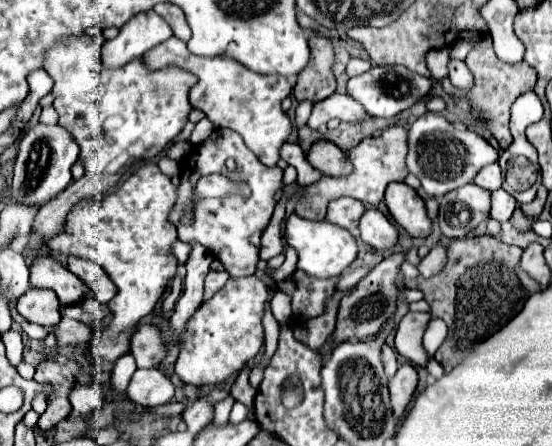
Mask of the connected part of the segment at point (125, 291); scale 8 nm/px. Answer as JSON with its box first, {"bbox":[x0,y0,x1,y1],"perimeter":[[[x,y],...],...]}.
{"bbox":[71,162,179,363],"perimeter":[[[147,162],[129,174],[117,190],[109,190],[109,194],[103,194],[101,198],[85,200],[77,208],[83,240],[77,248],[71,248],[71,254],[101,264],[117,286],[117,296],[109,302],[113,314],[111,326],[93,334],[88,343],[88,354],[95,363],[115,362],[127,354],[131,330],[155,308],[167,282],[175,276],[177,258],[171,254],[171,248],[179,236],[177,228],[169,222],[175,204],[177,186],[157,164]]]}

